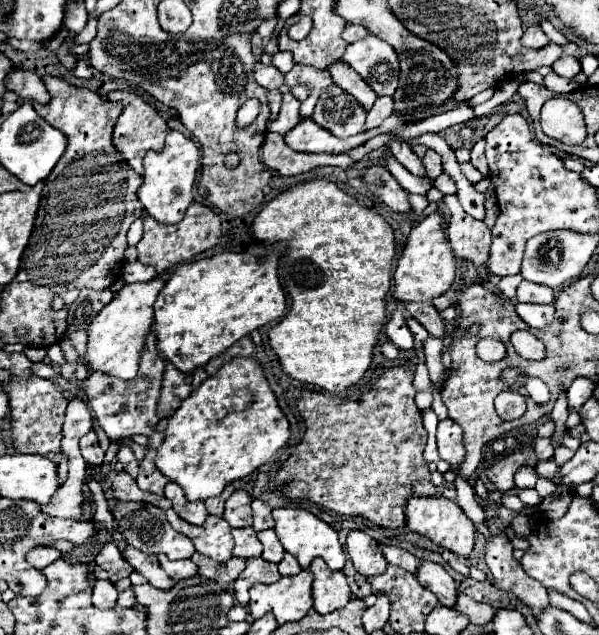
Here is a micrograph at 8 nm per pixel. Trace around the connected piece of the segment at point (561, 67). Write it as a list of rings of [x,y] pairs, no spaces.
[[[572,55],[560,57],[560,59],[552,65],[552,69],[554,69],[554,73],[558,73],[558,75],[562,75],[562,77],[568,77],[568,79],[572,79],[574,75],[578,75],[578,73],[582,71],[580,61],[578,61],[576,57],[572,57]]]

